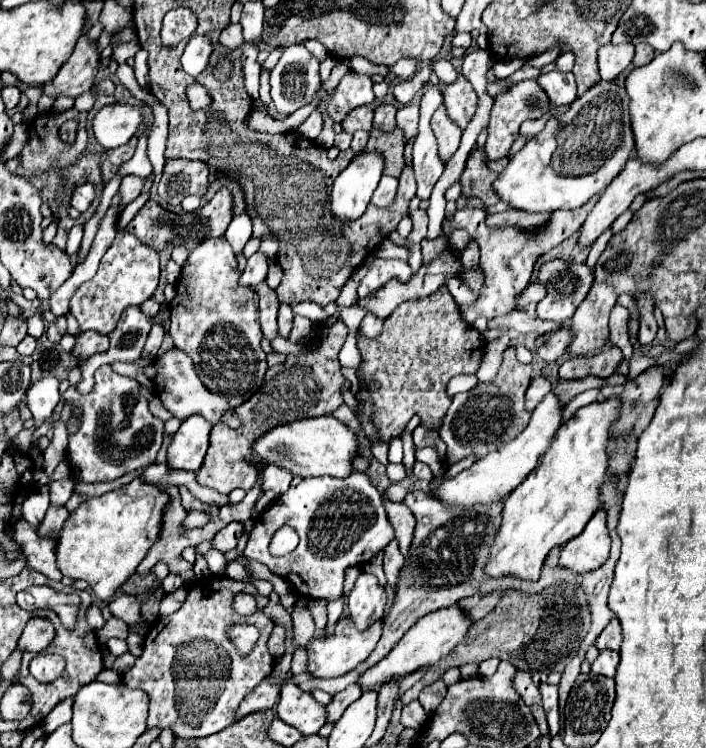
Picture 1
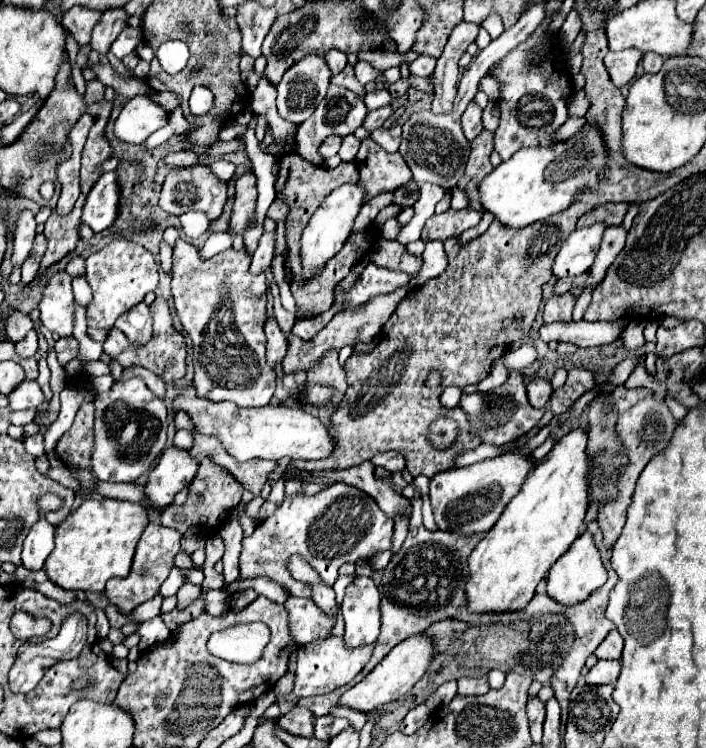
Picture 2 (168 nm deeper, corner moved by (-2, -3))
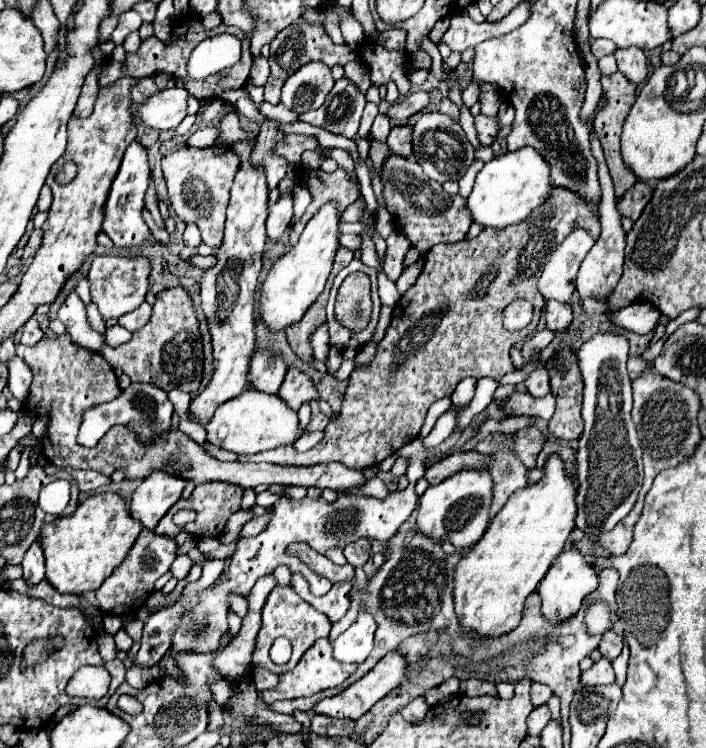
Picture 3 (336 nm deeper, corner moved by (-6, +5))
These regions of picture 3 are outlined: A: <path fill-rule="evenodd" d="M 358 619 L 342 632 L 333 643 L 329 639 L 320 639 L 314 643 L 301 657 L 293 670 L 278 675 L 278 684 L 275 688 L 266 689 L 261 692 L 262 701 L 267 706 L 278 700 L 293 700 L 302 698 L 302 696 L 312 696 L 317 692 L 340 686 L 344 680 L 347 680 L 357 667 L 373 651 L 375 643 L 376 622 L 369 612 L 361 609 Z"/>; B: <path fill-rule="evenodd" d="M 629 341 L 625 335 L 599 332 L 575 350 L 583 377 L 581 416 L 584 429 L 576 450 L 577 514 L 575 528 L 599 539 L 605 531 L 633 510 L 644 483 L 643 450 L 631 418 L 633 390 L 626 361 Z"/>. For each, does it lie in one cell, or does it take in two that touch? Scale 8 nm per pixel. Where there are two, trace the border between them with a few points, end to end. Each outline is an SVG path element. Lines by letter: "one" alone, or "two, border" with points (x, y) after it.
A: two, border (333, 643), (331, 655), (336, 660), (343, 663), (354, 663), (357, 666)
B: one

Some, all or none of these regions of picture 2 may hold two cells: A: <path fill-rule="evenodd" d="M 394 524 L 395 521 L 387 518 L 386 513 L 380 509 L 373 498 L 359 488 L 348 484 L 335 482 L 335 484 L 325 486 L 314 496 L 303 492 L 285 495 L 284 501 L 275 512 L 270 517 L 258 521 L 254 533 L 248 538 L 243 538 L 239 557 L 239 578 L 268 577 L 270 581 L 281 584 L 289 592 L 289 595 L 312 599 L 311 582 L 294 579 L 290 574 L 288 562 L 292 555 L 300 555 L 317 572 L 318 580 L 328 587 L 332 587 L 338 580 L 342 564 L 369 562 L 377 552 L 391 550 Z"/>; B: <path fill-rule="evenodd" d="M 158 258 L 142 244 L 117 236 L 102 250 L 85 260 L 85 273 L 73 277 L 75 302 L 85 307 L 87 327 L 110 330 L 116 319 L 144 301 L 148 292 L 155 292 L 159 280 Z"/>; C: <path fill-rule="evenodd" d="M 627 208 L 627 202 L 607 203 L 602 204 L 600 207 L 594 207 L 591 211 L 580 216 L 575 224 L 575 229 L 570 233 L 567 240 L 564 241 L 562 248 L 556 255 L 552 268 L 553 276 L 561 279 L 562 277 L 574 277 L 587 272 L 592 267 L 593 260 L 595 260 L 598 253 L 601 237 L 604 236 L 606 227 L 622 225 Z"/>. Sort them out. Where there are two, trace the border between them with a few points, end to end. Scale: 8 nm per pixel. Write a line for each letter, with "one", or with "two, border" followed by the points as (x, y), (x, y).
A: one
B: two, border (85, 273), (86, 282), (92, 294), (91, 299), (85, 306)
C: two, border (607, 225), (600, 221), (575, 229)

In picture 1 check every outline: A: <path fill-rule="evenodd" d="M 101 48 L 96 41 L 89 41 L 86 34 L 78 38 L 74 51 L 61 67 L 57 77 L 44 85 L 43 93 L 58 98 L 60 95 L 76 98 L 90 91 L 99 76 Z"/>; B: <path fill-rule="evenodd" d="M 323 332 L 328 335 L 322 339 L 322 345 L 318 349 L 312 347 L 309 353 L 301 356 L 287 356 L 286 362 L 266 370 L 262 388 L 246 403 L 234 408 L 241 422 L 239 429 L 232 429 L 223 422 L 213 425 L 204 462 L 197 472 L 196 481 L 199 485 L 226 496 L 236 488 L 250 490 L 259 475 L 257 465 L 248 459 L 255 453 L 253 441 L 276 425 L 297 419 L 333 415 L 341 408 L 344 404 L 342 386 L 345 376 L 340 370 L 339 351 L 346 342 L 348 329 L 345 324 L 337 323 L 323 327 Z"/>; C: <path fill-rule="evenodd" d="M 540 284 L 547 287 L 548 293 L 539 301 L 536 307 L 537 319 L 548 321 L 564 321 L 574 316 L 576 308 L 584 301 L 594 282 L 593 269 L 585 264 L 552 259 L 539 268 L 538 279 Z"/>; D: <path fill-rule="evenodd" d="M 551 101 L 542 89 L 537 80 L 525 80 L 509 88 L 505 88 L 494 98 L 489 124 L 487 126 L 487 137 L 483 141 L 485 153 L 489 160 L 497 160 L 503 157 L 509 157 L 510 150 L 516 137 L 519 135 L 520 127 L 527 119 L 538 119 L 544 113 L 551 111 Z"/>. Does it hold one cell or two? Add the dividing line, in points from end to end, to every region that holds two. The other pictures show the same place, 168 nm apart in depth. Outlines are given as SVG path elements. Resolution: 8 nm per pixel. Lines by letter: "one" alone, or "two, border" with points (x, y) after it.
A: one
B: one
C: one
D: one

